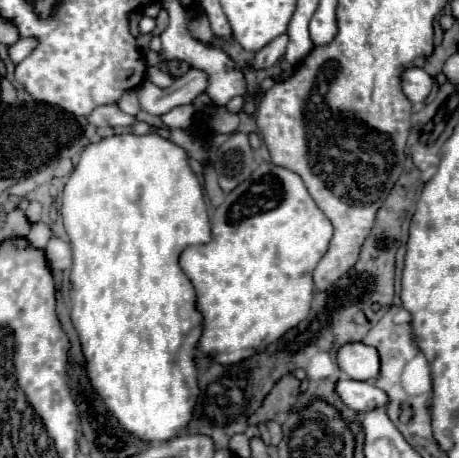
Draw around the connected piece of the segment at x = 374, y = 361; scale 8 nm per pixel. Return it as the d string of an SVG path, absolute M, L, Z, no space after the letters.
M362 342L346 344L338 352L338 366L350 380L376 380L380 374L380 358L372 346Z

